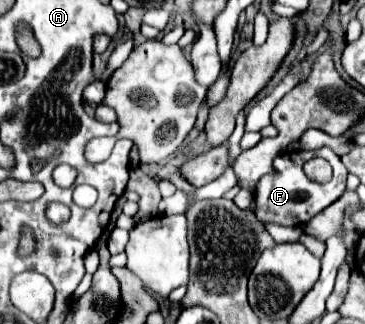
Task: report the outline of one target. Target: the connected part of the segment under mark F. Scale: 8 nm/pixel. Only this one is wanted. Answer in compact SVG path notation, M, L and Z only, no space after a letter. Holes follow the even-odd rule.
M327 146L315 150L315 152L305 152L305 150L291 150L283 152L273 160L273 172L263 176L255 188L255 216L261 220L261 224L281 224L281 226L297 226L309 222L313 216L317 216L321 210L325 210L329 204L333 204L343 192L345 192L345 180L347 180L347 170L343 168L341 158ZM313 156L321 156L329 160L333 166L333 178L329 182L313 182L305 176L303 164L311 160Z

